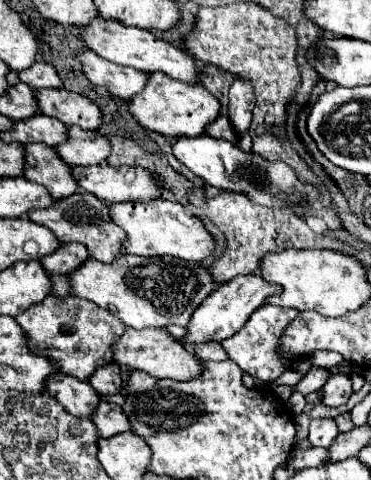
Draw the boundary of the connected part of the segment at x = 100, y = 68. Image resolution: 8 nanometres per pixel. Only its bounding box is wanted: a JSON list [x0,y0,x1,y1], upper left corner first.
[80,52,148,100]

